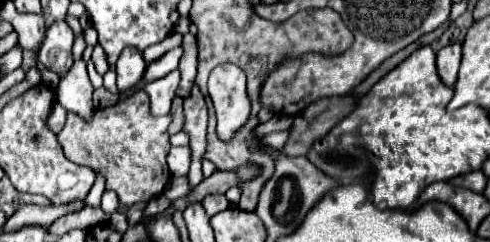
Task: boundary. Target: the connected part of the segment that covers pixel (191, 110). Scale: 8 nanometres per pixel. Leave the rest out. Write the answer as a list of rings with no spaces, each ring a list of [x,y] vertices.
[[[194,83],[190,89],[190,95],[184,97],[184,127],[182,131],[190,137],[190,147],[192,147],[192,165],[188,173],[190,185],[198,185],[202,177],[202,153],[206,149],[206,103],[204,97]]]

